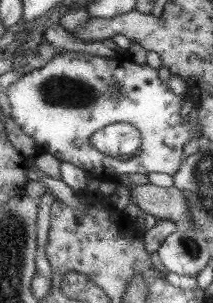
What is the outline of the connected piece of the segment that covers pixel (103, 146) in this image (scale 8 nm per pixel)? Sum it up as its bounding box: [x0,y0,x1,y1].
[90,122,141,157]

